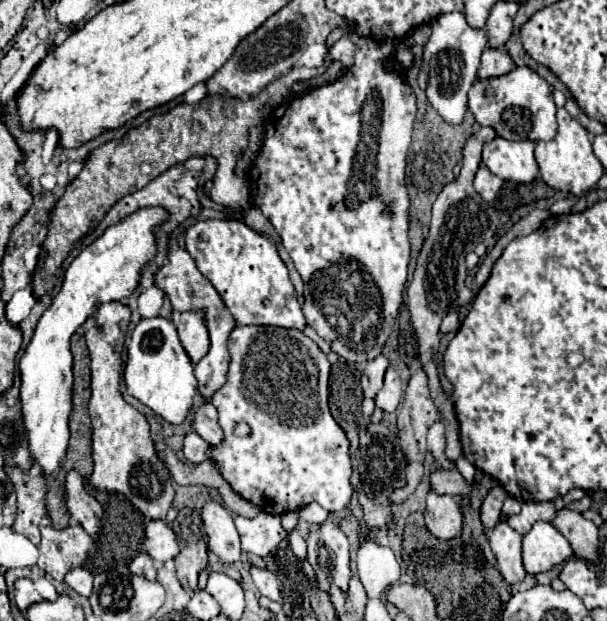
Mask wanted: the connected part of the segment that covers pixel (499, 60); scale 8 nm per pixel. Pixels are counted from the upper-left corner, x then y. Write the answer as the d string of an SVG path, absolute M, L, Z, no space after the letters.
M488 48L482 54L482 64L480 64L480 70L478 70L478 78L488 80L488 78L504 76L512 70L512 66L514 66L514 62L504 48Z

